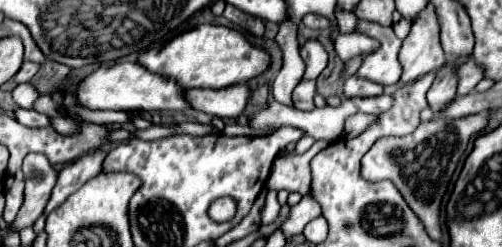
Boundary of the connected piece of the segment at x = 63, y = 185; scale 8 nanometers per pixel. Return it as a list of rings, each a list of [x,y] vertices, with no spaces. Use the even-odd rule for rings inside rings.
[[[97,149],[97,151],[91,151],[91,153],[85,153],[83,157],[75,159],[73,163],[65,165],[61,171],[59,171],[59,179],[57,179],[57,185],[51,193],[51,199],[45,207],[45,213],[51,213],[55,207],[59,207],[73,191],[77,191],[83,183],[87,183],[91,177],[95,177],[99,171],[101,171],[101,165],[103,165],[103,159],[105,159],[105,151]]]

